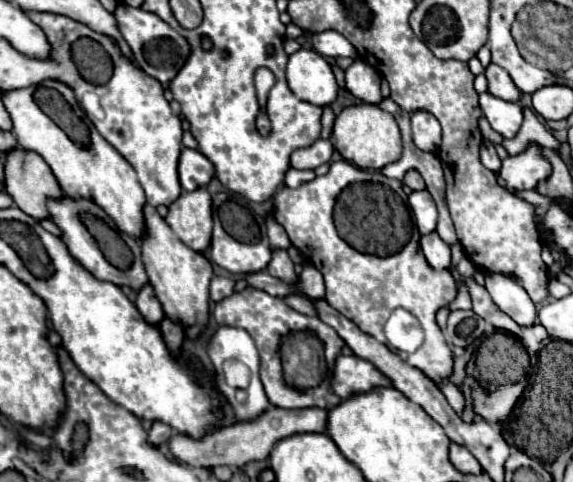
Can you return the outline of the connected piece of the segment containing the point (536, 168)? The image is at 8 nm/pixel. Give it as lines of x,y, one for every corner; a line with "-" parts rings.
530,144
526,152
502,160
498,176
508,190
534,190
540,180
550,176
550,164
540,156
540,148

